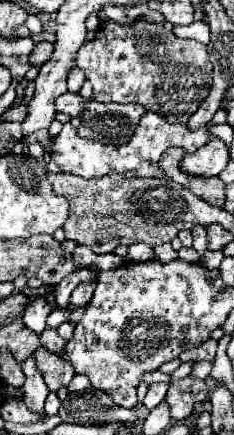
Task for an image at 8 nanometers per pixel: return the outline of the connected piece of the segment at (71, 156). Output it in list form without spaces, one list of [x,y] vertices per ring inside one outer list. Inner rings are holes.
[[[146,112],[138,124],[136,134],[122,146],[116,144],[102,144],[96,140],[86,140],[76,134],[76,128],[66,122],[62,126],[62,132],[54,138],[54,146],[50,152],[50,160],[56,162],[64,172],[84,176],[84,178],[98,178],[106,174],[122,174],[124,178],[134,178],[134,176],[164,176],[158,170],[158,160],[164,154],[166,148],[170,146],[182,146],[186,152],[198,150],[212,134],[206,128],[190,132],[184,124],[168,124],[154,112]]]

